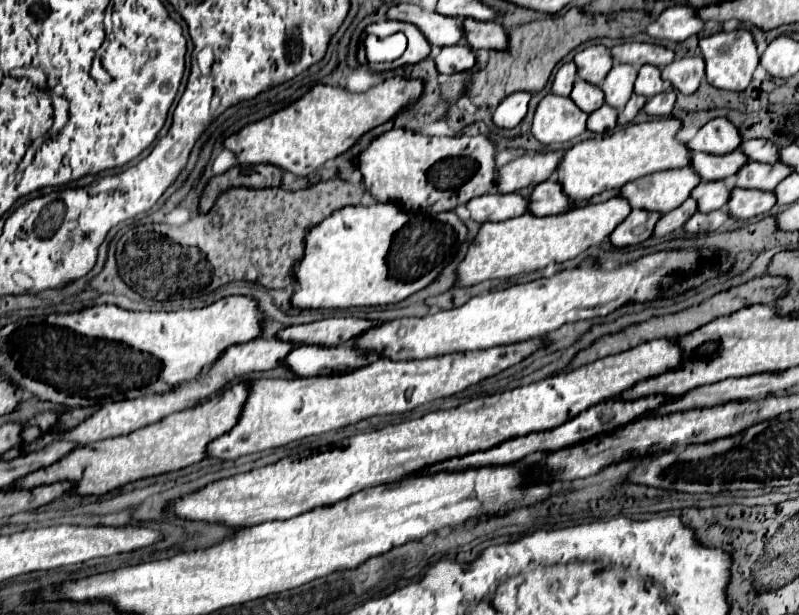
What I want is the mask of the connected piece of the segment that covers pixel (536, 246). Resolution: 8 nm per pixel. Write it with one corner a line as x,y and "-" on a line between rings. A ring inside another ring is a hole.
611,198
599,204
587,204
577,210
569,210
563,214
551,216
531,216
523,214
519,218
503,220
503,222
485,222
475,240
469,246
467,256
457,266
455,288
465,288
479,284
489,278
511,278
523,272
535,272
545,268
551,262
565,262
581,252
585,252
591,244
603,242
619,222
631,212
631,206
623,198
-
583,216
593,216
591,220
583,220

